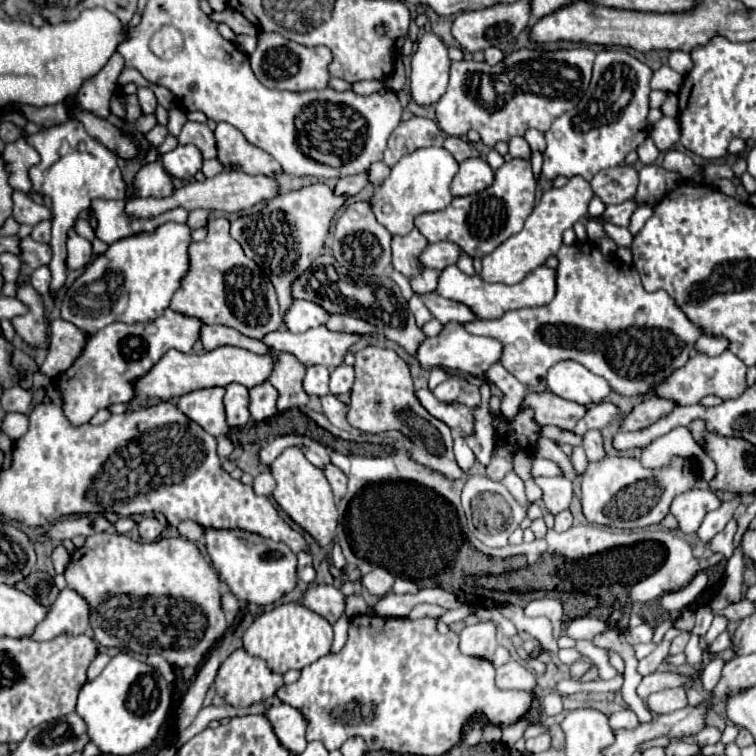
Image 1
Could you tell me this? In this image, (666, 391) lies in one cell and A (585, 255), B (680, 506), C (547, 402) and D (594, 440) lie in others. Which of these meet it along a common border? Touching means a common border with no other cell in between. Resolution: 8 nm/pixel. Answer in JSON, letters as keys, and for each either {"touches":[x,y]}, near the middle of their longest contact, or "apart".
{"A":{"touches":[668,375]},"B":"apart","C":"apart","D":"apart"}

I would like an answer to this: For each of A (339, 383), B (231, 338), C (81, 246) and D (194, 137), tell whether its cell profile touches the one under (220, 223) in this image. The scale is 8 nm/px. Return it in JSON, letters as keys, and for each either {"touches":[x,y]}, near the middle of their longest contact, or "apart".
{"A":"apart","B":{"touches":[233,329]},"C":"apart","D":"apart"}

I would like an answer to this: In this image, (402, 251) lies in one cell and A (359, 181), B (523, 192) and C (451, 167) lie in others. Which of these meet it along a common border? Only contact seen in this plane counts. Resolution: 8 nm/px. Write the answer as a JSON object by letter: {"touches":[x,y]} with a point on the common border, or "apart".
{"A":"apart","B":{"touches":[421,233]},"C":{"touches":[404,234]}}

